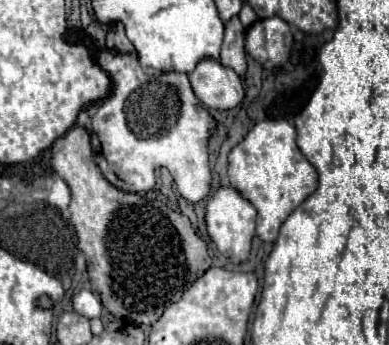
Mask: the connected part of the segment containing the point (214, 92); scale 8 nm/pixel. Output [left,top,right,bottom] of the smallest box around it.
[189,59,245,109]

